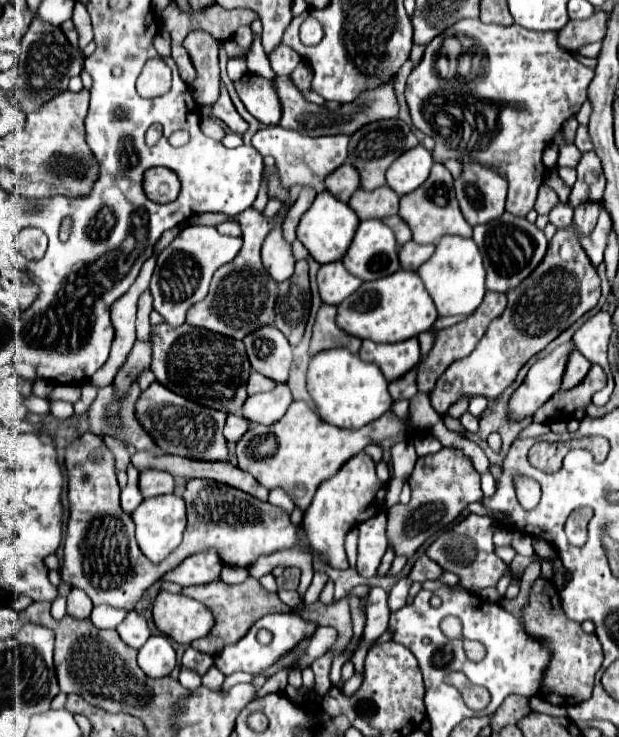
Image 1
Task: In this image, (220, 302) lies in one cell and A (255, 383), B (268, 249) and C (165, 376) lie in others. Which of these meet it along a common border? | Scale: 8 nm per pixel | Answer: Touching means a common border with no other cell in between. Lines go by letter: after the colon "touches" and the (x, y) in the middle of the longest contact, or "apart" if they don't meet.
A: apart
B: touches (261, 257)
C: touches (213, 331)

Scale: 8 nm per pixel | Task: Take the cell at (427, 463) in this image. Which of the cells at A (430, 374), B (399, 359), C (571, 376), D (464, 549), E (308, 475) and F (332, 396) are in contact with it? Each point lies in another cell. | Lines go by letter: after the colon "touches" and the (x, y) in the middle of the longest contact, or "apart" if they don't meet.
A: apart
B: apart
C: apart
D: touches (448, 526)
E: touches (465, 455)
F: apart

